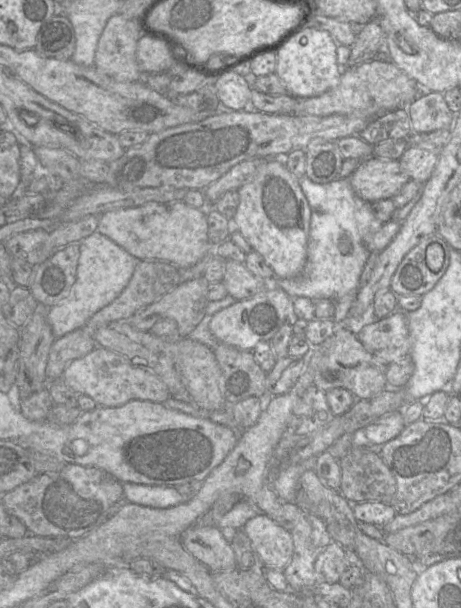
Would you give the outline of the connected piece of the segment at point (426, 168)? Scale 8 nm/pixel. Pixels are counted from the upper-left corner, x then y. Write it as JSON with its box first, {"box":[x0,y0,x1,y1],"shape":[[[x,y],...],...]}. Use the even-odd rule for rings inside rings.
{"box":[399,145,439,183],"shape":[[[410,145],[399,159],[400,166],[410,180],[425,183],[433,173],[438,161],[438,154],[439,151]]]}

